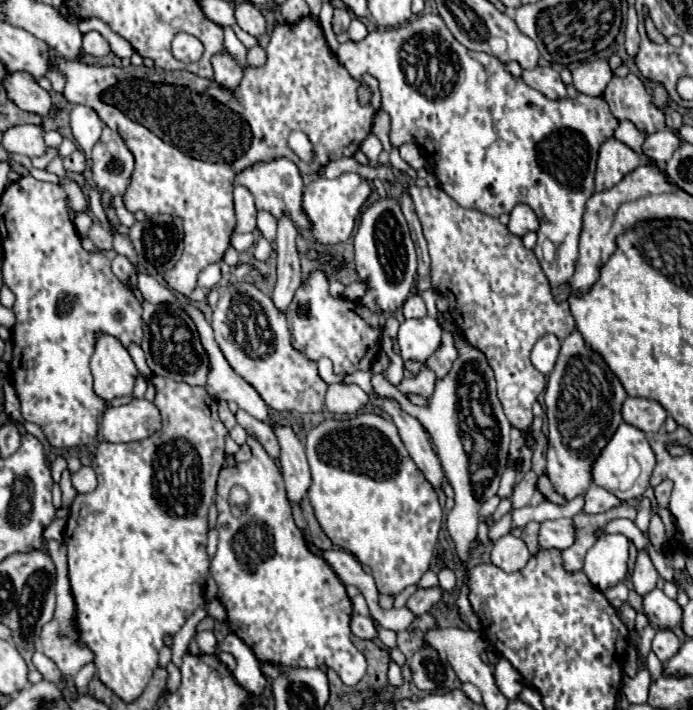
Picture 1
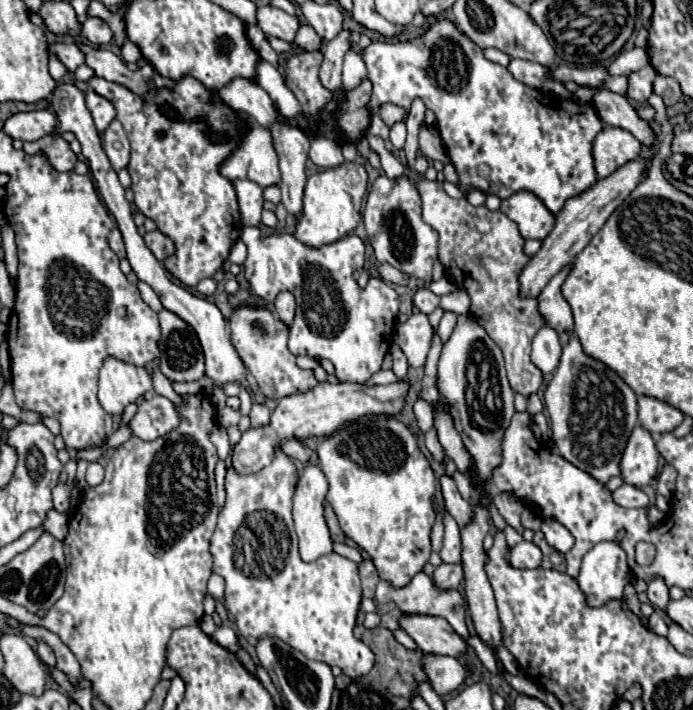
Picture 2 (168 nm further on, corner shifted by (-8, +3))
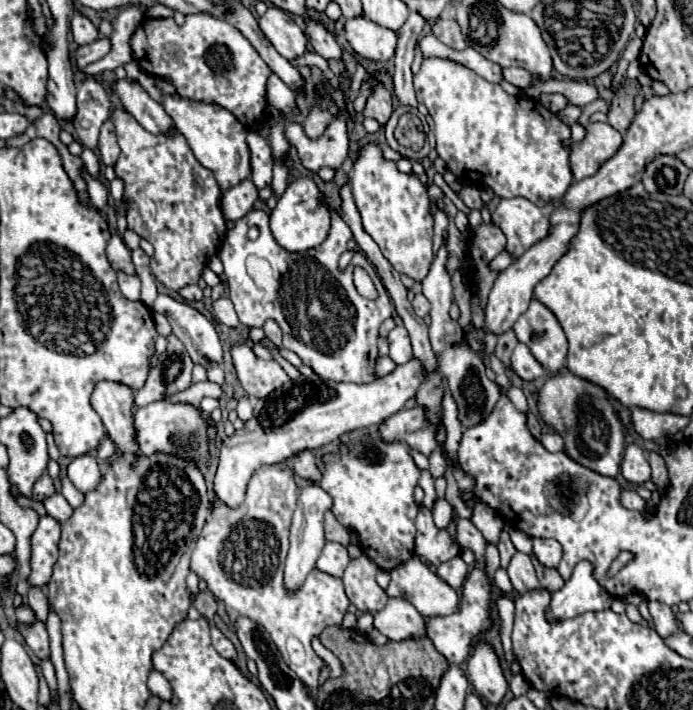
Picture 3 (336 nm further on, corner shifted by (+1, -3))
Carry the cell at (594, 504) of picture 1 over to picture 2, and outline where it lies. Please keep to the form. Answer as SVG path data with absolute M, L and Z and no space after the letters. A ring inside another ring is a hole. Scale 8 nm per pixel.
M622 484L620 488L616 488L612 492L612 498L618 506L624 506L624 508L646 508L648 506L648 496L636 488L636 486L630 486L630 484Z

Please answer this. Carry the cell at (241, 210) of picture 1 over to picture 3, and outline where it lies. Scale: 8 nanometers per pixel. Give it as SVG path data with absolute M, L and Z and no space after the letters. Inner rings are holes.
M247 178L243 180L241 184L237 184L235 188L231 188L229 192L223 194L223 200L221 200L221 208L223 208L223 216L237 222L239 218L243 218L251 208L253 204L257 202L259 190L255 188L253 180Z

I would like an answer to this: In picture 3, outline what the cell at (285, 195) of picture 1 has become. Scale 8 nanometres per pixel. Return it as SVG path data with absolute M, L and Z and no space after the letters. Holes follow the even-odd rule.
M129 62L125 66L125 70L127 70L127 80L137 82L153 100L157 100L167 110L167 114L173 118L177 130L187 138L197 160L215 174L215 180L221 188L221 192L227 192L229 188L233 188L235 184L239 184L241 180L251 176L249 148L245 144L247 128L243 128L243 124L239 124L235 120L235 116L231 116L231 112L227 112L225 108L215 106L215 104L195 102L195 100L177 96L177 94L173 94L173 96L165 94L161 88L157 88L157 84L153 82L153 76L143 72L137 62Z

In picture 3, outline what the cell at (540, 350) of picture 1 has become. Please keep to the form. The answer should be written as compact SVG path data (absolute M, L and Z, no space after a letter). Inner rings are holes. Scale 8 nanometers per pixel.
M517 344L513 354L511 354L511 370L521 378L521 380L535 380L543 376L543 366L531 356L529 348L525 344Z

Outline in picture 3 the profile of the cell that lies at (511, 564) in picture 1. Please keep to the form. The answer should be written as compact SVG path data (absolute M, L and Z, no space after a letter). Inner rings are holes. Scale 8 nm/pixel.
M517 552L513 556L509 568L507 568L507 574L509 574L517 594L525 594L525 592L531 592L531 590L541 590L541 584L537 580L535 568L533 568L533 562L527 554Z

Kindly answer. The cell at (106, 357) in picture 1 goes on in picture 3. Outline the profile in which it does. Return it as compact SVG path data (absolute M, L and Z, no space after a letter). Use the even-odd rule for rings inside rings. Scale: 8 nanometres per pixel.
M99 382L91 396L91 406L101 416L107 436L119 454L139 454L133 426L133 396L131 388L115 382Z

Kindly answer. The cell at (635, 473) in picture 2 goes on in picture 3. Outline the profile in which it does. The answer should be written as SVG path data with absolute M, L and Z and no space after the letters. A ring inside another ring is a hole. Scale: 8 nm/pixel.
M629 444L621 462L621 474L625 476L625 480L633 482L633 484L643 484L651 478L651 466L645 458L643 448L639 448L637 444Z

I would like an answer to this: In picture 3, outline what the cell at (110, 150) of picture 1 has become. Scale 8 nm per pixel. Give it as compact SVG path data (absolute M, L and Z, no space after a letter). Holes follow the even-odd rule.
M111 118L105 120L105 124L101 126L101 136L99 136L99 156L101 156L101 162L105 166L113 166L119 158L121 150L119 150L119 144L117 144L117 136L115 136L115 126L111 122Z

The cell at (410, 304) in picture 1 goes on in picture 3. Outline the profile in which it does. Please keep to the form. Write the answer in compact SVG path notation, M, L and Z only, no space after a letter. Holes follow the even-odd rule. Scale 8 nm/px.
M419 292L419 294L415 294L415 298L413 298L413 310L415 310L415 314L417 316L427 316L429 314L429 304L427 304L427 298Z

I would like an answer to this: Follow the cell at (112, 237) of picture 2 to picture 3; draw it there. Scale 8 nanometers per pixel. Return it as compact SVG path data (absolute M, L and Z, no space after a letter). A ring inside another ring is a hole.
M113 234L111 240L109 240L107 258L109 258L109 262L115 270L123 270L129 276L135 274L135 266L131 262L131 250L125 246L125 242L121 240L119 234Z

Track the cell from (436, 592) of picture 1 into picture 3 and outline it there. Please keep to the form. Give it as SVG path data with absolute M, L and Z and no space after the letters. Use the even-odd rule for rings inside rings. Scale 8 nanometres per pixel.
M459 556L449 560L449 562L443 562L441 566L437 566L437 574L443 580L447 580L447 584L451 584L451 588L455 588L455 590L463 586L467 572L469 572L469 566Z

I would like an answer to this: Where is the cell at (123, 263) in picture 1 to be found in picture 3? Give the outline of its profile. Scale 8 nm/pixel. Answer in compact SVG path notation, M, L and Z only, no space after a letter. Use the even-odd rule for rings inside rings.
M117 272L117 280L119 280L121 292L123 292L129 300L139 300L141 282L137 280L137 276L125 276L123 272Z

